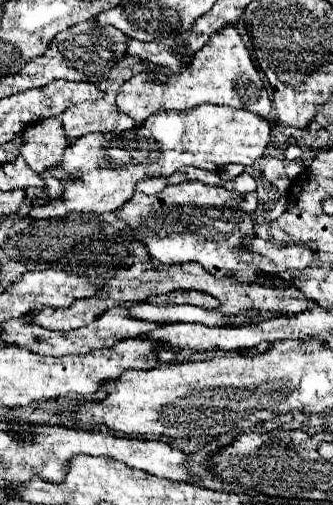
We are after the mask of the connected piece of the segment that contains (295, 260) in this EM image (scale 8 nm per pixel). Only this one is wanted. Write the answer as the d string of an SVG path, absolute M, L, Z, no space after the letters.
M252 236L246 246L252 250L252 252L258 252L258 254L264 254L268 258L272 258L272 261L280 266L281 270L302 270L306 266L312 264L312 260L316 258L316 254L306 248L306 246L278 246L270 240L264 240L260 236Z

